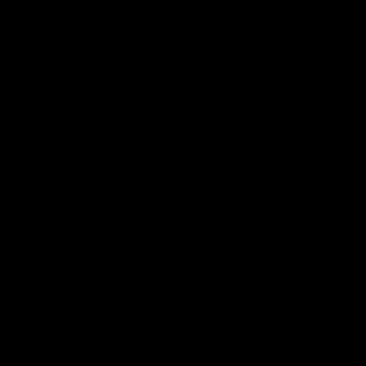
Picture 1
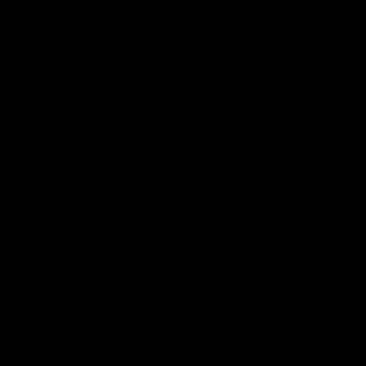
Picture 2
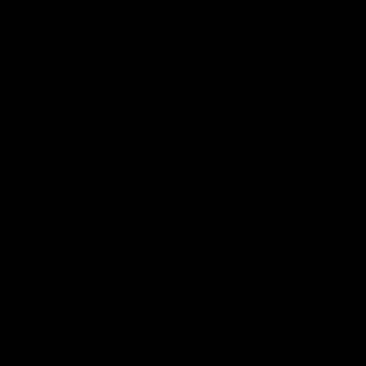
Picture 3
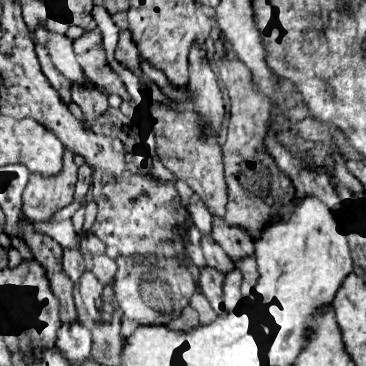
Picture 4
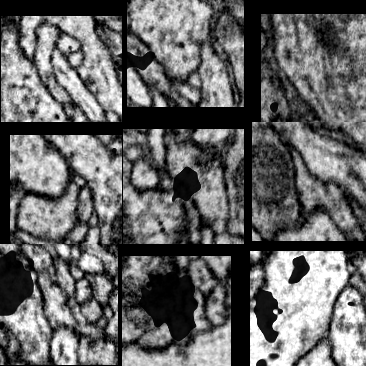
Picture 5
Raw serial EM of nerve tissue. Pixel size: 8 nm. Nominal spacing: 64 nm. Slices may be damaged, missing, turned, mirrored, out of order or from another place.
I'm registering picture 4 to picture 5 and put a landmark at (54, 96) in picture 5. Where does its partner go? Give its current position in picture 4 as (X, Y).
(58, 86)

